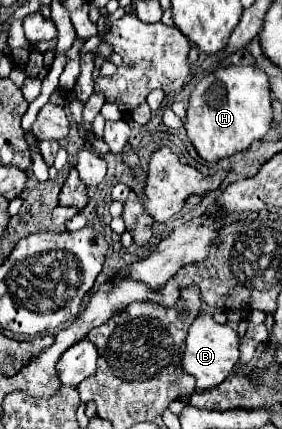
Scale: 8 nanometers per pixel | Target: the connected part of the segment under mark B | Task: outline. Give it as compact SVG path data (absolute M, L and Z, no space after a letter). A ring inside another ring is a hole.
M209 313L199 315L189 327L187 345L183 353L183 371L197 379L199 389L211 389L223 383L239 361L239 335L231 325L219 325L211 319Z

